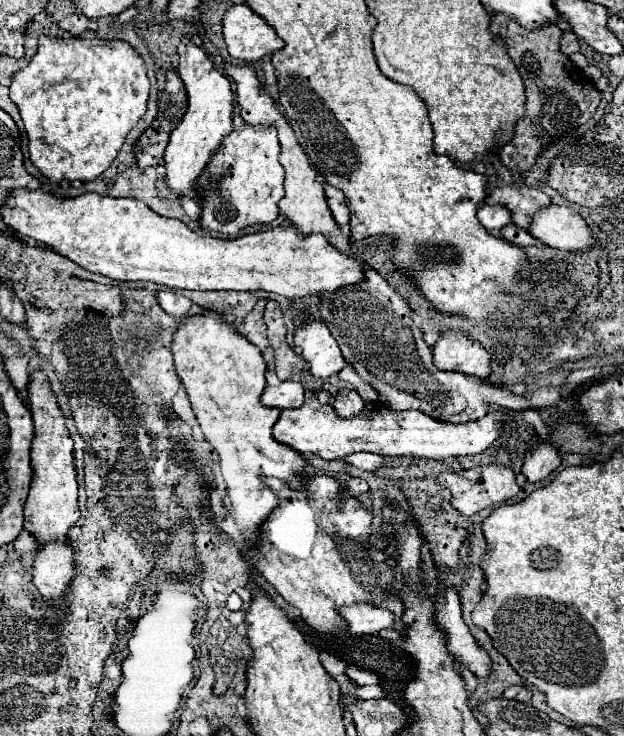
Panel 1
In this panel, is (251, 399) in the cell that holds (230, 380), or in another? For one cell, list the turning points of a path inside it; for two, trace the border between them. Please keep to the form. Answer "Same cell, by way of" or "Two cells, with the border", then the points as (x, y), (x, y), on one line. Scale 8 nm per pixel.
Same cell, by way of (237, 394)

